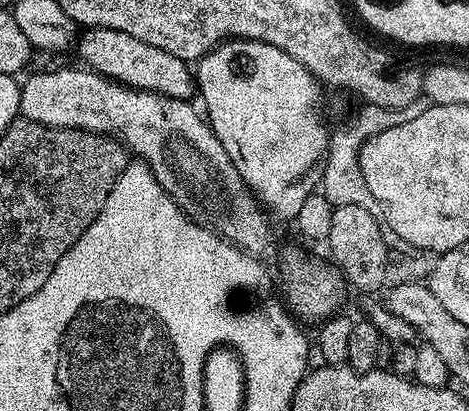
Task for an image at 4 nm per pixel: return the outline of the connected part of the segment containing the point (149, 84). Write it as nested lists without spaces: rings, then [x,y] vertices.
[[[84,28],[74,44],[74,52],[80,55],[79,63],[91,71],[107,76],[109,80],[119,80],[127,88],[136,88],[140,92],[157,92],[175,100],[191,101],[194,96],[194,72],[189,61],[174,58],[167,50],[158,50],[158,46],[150,46],[147,42],[138,42],[131,34],[122,34],[122,30],[109,28]]]

